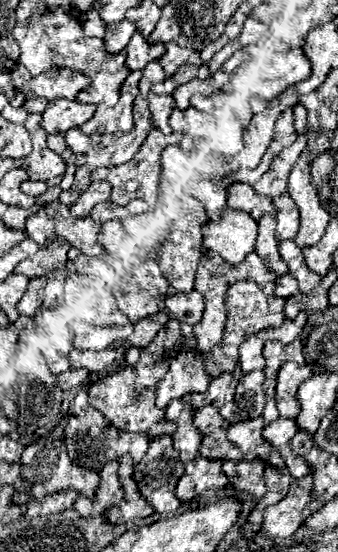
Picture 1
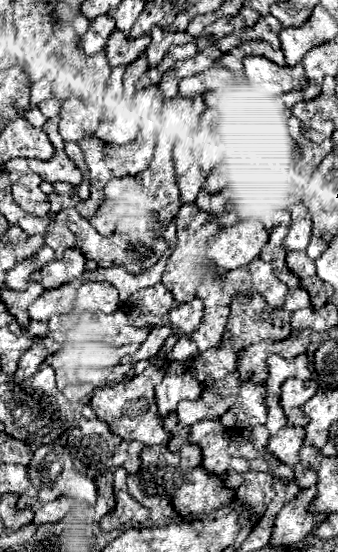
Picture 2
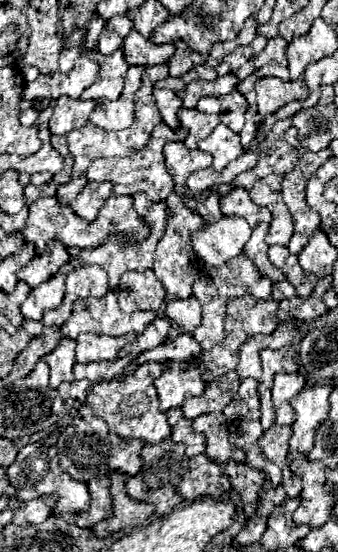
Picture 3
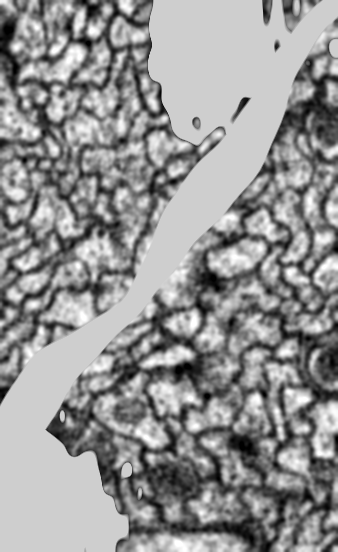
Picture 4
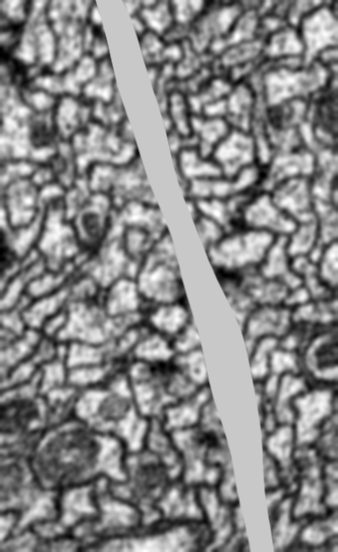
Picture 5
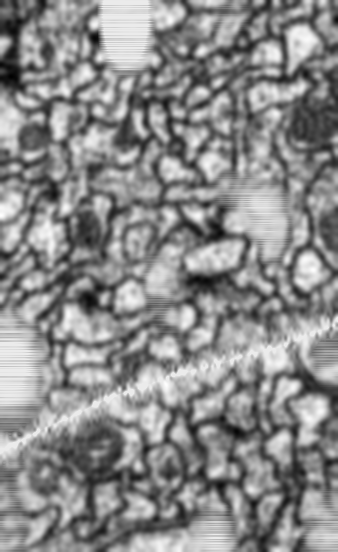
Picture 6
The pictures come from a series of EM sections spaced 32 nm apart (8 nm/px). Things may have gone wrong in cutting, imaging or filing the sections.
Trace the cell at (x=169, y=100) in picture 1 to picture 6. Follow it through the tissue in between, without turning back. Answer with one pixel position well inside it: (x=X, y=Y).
(x=158, y=120)

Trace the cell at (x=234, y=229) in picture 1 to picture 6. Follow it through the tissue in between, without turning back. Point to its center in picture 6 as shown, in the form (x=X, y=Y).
(x=220, y=256)

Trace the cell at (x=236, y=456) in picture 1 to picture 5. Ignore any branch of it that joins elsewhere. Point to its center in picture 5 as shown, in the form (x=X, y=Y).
(x=192, y=444)

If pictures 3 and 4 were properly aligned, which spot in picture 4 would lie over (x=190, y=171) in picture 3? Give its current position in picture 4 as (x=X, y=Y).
(x=172, y=156)

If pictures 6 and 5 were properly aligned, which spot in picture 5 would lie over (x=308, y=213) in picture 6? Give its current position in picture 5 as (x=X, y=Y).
(x=337, y=209)

